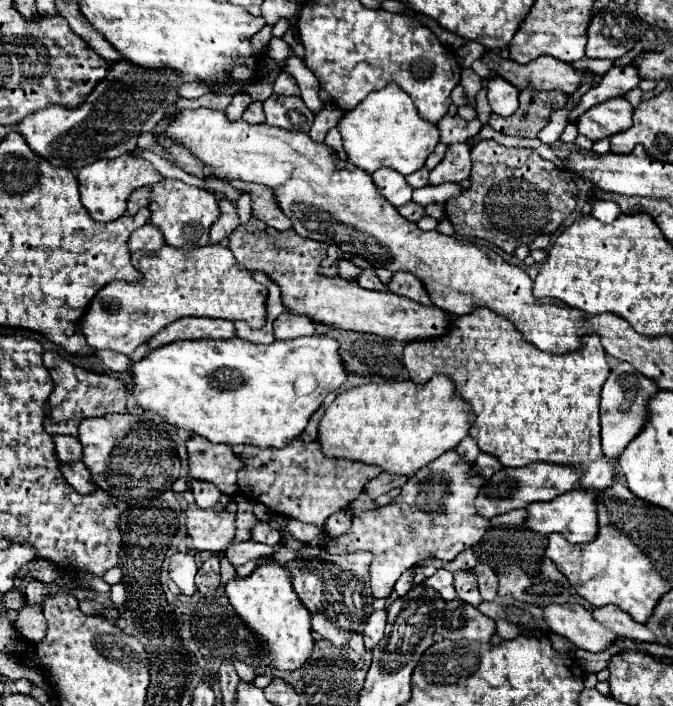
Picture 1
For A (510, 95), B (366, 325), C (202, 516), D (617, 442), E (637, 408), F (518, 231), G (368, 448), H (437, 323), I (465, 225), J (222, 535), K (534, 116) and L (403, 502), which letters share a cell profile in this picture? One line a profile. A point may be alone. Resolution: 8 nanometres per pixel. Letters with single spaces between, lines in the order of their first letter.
A
B H
C J
D E
F I
G
K
L

